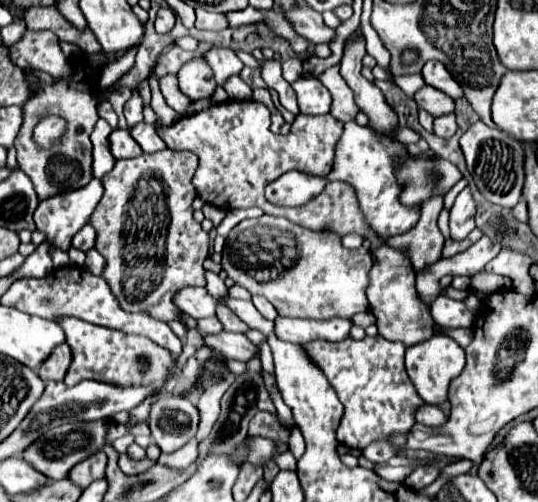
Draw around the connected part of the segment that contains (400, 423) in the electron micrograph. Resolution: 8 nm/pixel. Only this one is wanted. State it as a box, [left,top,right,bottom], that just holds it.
[304,335,422,449]

